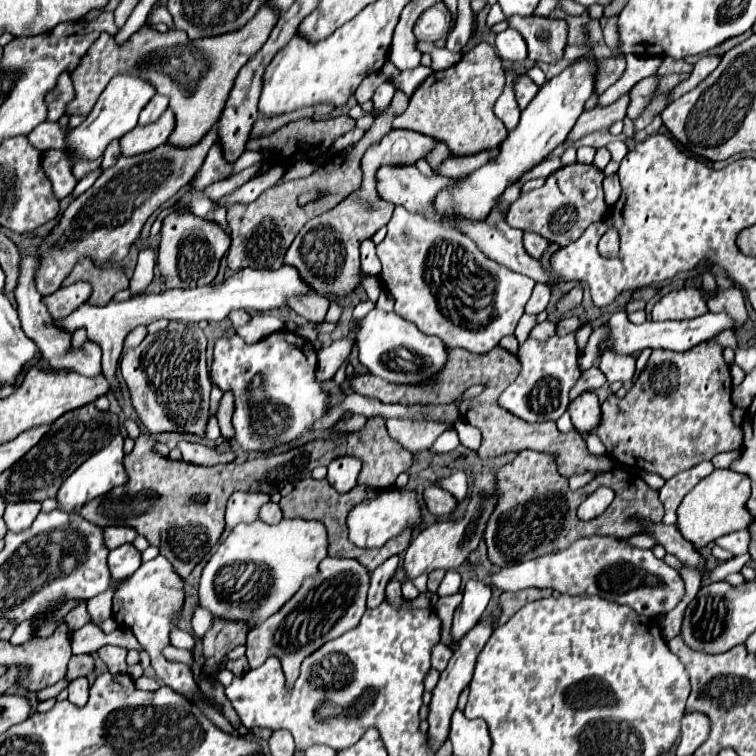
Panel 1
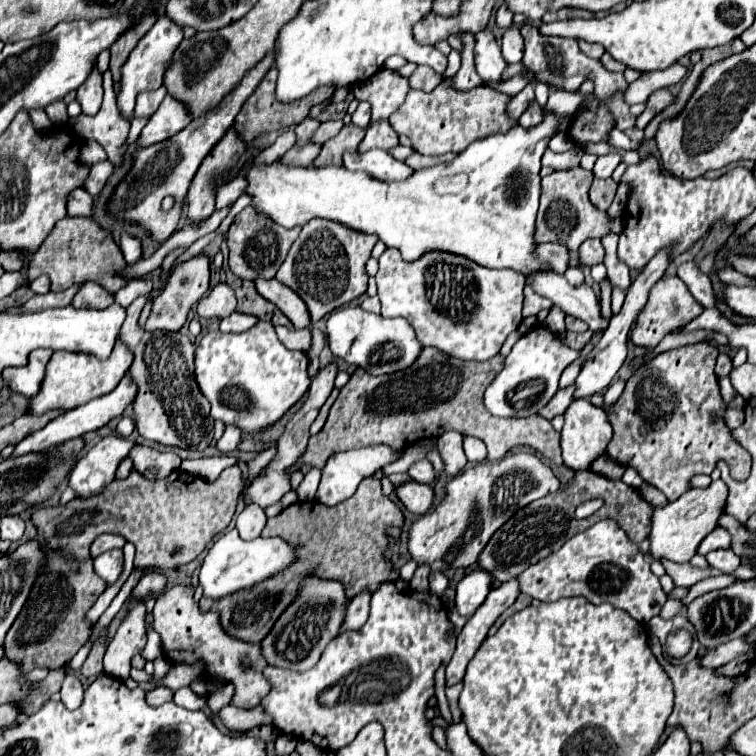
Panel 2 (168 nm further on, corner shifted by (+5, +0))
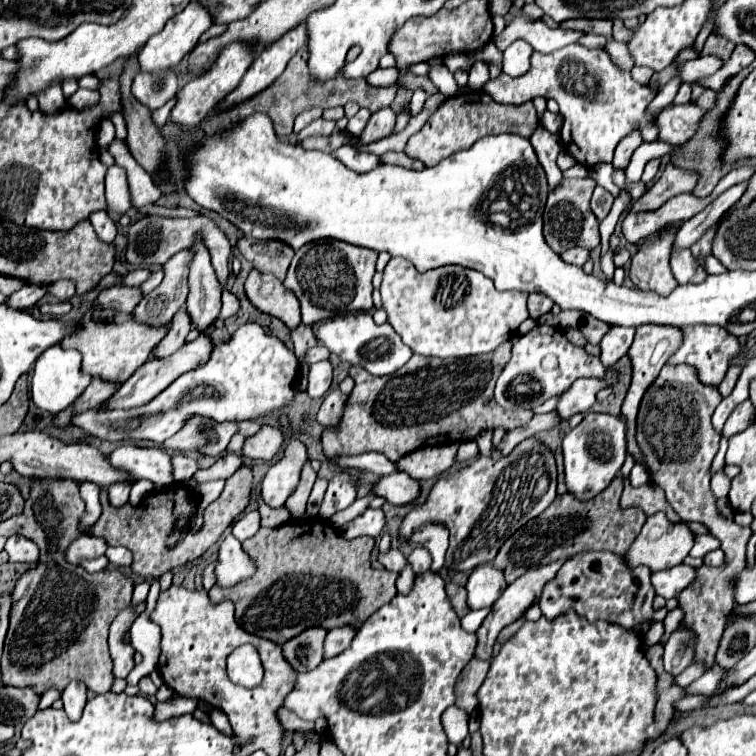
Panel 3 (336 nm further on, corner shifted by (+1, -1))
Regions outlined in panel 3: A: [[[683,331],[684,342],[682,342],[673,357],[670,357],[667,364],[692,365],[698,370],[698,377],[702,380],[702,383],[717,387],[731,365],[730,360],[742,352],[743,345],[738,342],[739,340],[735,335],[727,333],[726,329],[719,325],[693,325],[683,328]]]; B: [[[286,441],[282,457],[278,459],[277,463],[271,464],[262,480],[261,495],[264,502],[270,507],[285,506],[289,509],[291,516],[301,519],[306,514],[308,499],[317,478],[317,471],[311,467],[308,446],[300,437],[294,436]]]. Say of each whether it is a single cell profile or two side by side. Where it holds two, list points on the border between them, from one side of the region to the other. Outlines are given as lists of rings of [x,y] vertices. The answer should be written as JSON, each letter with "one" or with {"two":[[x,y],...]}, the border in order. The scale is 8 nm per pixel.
{"A":"one","B":{"two":[[308,462],[301,468],[297,485],[285,500],[285,505]]}}

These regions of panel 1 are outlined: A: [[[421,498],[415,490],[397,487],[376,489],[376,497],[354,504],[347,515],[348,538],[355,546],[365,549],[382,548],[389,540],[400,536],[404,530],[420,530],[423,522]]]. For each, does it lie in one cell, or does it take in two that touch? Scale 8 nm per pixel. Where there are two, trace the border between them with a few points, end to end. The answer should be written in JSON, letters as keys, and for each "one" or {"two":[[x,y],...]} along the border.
{"A":"one"}

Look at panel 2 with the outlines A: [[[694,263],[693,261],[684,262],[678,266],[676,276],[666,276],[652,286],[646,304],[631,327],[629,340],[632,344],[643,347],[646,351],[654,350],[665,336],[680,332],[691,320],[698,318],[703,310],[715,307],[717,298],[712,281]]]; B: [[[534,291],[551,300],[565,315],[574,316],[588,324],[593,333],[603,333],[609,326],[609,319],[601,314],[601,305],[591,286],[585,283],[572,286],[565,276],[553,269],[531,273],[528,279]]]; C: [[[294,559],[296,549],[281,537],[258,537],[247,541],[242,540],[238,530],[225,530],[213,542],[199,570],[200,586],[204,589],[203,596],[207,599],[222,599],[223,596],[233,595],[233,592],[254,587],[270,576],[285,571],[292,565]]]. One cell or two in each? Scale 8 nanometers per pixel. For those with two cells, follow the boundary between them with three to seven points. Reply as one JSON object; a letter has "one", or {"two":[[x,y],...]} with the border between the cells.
{"A":{"two":[[677,274],[677,277],[687,287],[689,293],[704,309]]},"B":"one","C":"one"}

